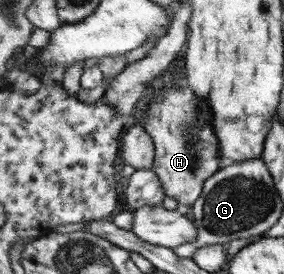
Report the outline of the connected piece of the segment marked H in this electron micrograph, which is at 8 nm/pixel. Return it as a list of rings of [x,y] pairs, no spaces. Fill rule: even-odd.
[[[169,76],[164,97],[152,105],[150,115],[143,123],[147,133],[154,138],[156,158],[153,169],[160,177],[166,195],[189,207],[202,195],[206,181],[219,171],[219,144],[205,145],[205,141],[199,139],[199,131],[211,123],[212,113],[190,85],[175,87]]]

